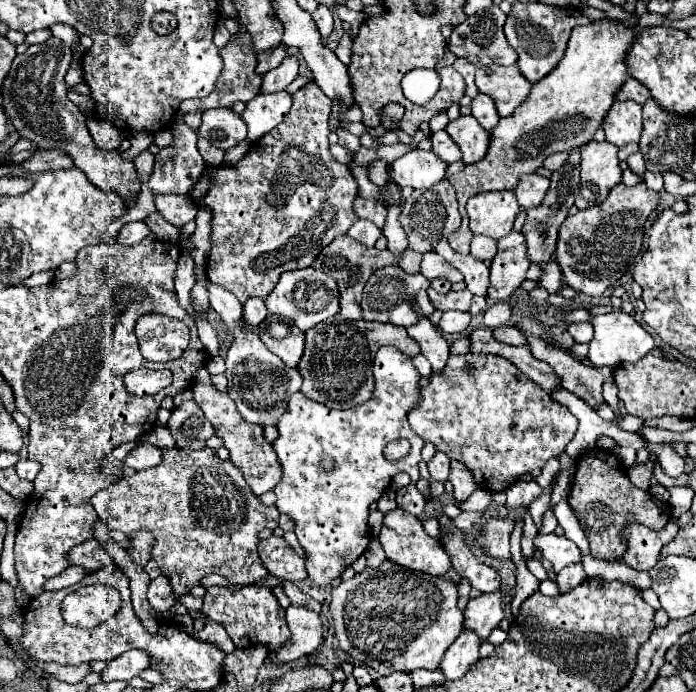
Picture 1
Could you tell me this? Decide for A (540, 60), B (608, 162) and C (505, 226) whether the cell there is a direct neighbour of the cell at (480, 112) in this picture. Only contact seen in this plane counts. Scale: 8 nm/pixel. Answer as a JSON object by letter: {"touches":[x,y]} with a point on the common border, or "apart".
{"A":"apart","B":"apart","C":"apart"}

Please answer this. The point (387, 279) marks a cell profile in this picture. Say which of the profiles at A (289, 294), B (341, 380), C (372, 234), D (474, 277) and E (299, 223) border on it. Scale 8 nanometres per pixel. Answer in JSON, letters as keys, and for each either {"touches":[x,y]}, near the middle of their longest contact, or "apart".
{"A":"apart","B":{"touches":[384,322]},"C":"apart","D":"apart","E":"apart"}

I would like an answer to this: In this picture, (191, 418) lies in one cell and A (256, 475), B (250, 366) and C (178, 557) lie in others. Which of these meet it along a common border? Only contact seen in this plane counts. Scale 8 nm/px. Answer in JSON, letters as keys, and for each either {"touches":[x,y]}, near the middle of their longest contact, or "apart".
{"A":{"touches":[204,415]},"B":"apart","C":{"touches":[190,448]}}

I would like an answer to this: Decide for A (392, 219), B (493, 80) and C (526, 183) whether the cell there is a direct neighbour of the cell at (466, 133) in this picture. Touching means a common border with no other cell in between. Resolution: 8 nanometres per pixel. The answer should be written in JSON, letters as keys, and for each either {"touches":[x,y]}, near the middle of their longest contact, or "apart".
{"A":"apart","B":"apart","C":"apart"}

